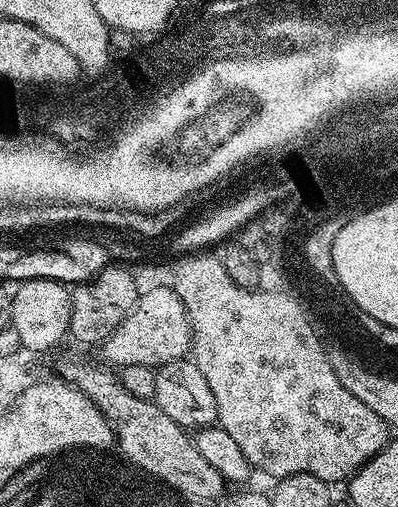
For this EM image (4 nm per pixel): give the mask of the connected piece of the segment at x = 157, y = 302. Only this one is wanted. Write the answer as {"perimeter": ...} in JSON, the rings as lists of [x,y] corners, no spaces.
{"perimeter":[[[157,289],[140,296],[124,321],[100,345],[105,362],[111,368],[144,365],[159,368],[163,363],[185,360],[192,347],[190,323],[179,297],[171,290]]]}

